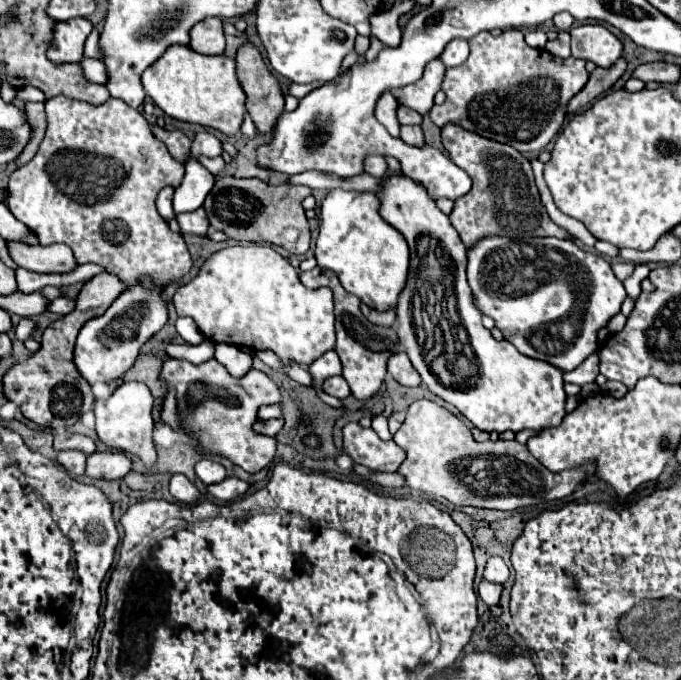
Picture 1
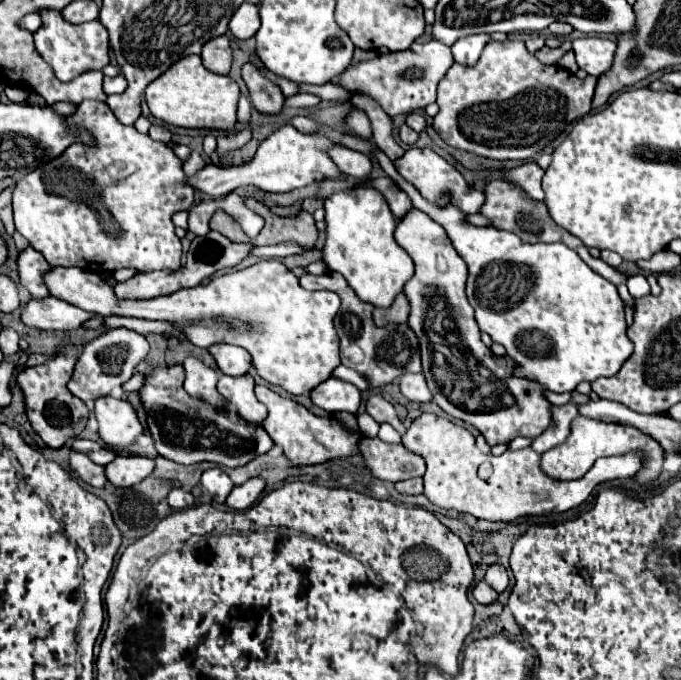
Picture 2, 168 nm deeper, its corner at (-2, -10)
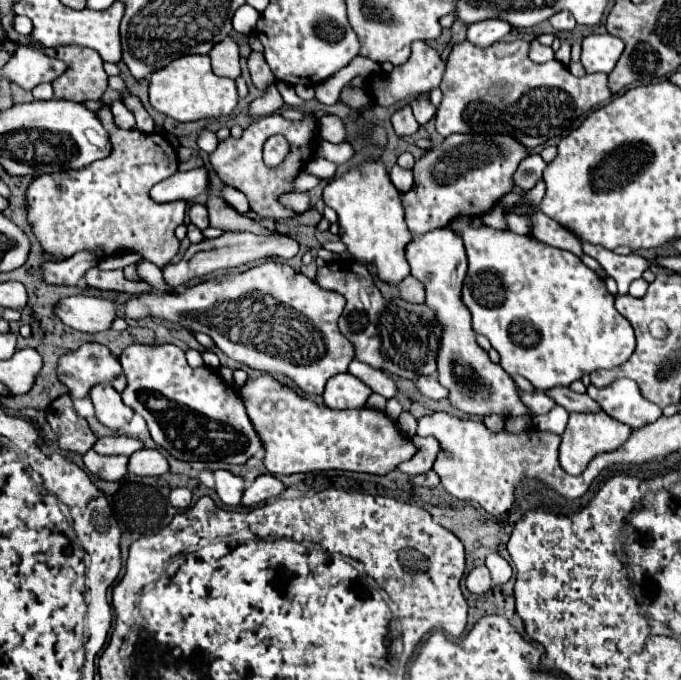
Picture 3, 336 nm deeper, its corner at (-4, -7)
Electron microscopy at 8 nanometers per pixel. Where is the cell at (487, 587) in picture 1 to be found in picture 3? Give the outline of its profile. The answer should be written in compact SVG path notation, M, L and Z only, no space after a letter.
M485 566L473 568L473 570L469 572L465 584L467 584L467 590L469 590L471 594L485 594L485 592L489 592L489 588L491 588L489 570L487 570Z

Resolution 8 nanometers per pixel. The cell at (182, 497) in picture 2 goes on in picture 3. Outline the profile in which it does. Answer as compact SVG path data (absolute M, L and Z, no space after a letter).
M173 488L171 494L169 494L169 502L175 506L175 508L189 508L191 504L191 490L189 488Z

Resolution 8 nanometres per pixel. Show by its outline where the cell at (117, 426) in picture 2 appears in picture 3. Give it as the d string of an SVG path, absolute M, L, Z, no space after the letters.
M99 384L99 386L91 388L89 398L95 404L97 420L111 430L123 428L129 422L129 416L133 416L133 410L123 404L121 394L111 384L107 384L107 386Z

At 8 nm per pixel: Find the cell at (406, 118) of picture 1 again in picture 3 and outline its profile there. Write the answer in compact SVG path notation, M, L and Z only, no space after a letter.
M419 96L419 98L411 100L411 108L413 108L413 114L415 114L415 118L419 120L421 126L425 126L431 120L431 116L435 114L435 108L431 106L427 96Z

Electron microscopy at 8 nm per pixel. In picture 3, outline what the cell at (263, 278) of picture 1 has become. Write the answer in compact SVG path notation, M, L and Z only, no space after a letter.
M269 260L243 274L223 274L219 278L211 278L197 286L185 288L185 292L121 294L111 290L99 290L93 286L81 286L81 292L89 296L105 296L105 300L113 300L113 304L121 300L125 316L133 320L153 316L153 318L177 322L191 334L205 332L215 340L217 348L223 350L229 358L237 362L245 362L249 368L265 374L287 376L307 394L323 394L325 382L335 374L347 372L347 366L355 356L351 342L337 328L337 320L343 312L345 298L339 292L319 288L305 274L295 272L287 262Z

